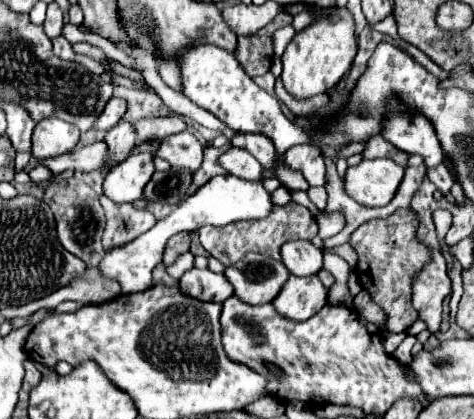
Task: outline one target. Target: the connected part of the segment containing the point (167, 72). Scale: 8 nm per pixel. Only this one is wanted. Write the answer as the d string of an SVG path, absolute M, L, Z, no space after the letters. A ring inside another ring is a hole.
M156 56L156 64L158 64L158 74L162 76L162 80L172 90L178 90L182 94L182 82L178 80L178 64L174 64L172 60L166 60L162 56Z

